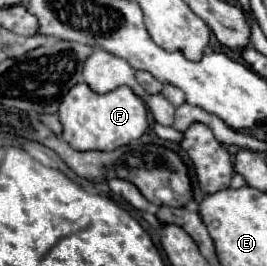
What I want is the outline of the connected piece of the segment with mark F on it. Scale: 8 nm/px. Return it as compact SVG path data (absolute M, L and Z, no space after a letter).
M78 83L64 95L58 115L62 123L62 139L76 151L114 151L116 147L128 145L130 141L142 137L148 129L146 105L126 85L100 95L94 93L86 83Z

